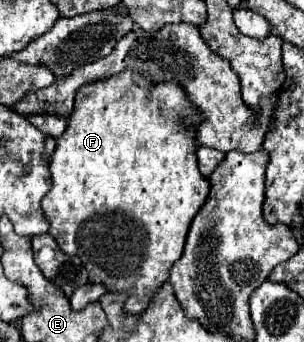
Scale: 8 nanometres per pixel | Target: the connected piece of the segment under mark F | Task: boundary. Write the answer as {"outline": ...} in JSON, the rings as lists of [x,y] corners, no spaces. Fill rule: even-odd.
{"outline":[[[124,69],[124,73],[118,73],[114,77],[106,77],[88,85],[82,85],[76,93],[76,101],[74,101],[74,111],[68,117],[68,127],[66,131],[56,139],[56,151],[50,157],[50,175],[52,175],[52,189],[50,193],[42,199],[42,209],[50,221],[50,235],[56,239],[56,243],[60,245],[60,249],[64,253],[70,255],[78,255],[88,273],[90,273],[90,283],[102,283],[108,291],[128,291],[130,297],[124,305],[124,309],[128,313],[142,313],[156,287],[164,283],[164,279],[170,277],[170,269],[172,265],[180,259],[182,249],[184,249],[184,241],[190,229],[190,223],[194,219],[194,215],[200,211],[200,207],[206,203],[210,185],[208,181],[202,177],[202,173],[198,171],[198,163],[196,163],[196,125],[202,121],[200,113],[196,113],[198,109],[192,107],[186,91],[176,83],[176,81],[168,81],[168,83],[156,83],[152,85],[150,79],[140,77],[136,73],[132,73],[132,69]]]}

